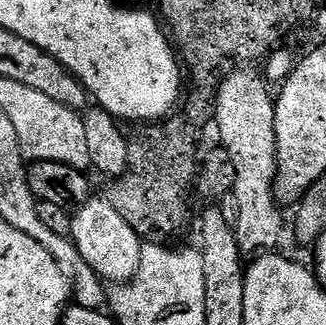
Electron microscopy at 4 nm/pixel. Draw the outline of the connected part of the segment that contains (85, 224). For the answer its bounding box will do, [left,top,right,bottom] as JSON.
[69,197,143,285]

